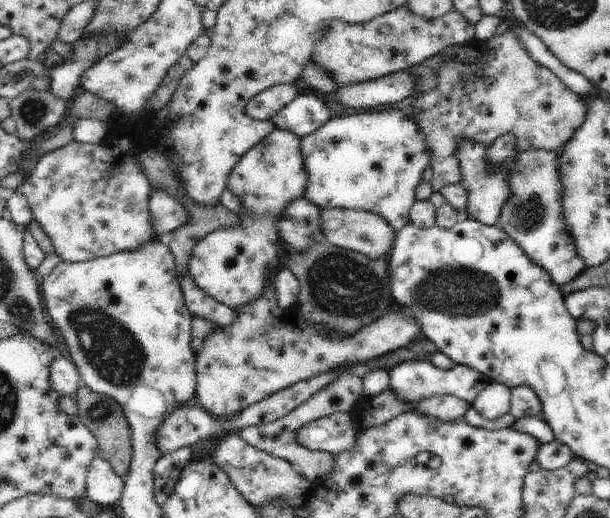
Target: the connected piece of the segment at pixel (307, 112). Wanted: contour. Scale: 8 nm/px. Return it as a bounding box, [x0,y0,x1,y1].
[269,92,330,139]

